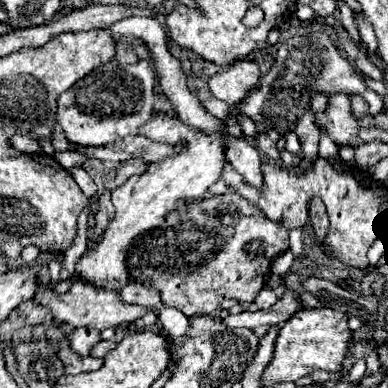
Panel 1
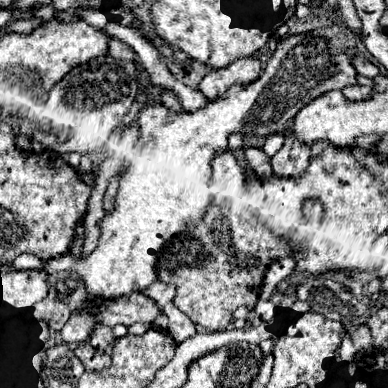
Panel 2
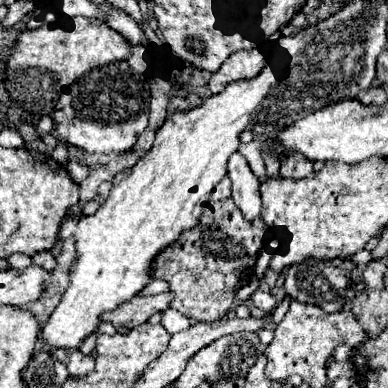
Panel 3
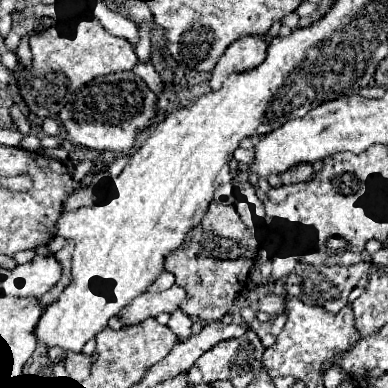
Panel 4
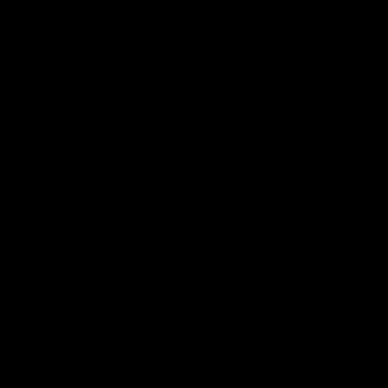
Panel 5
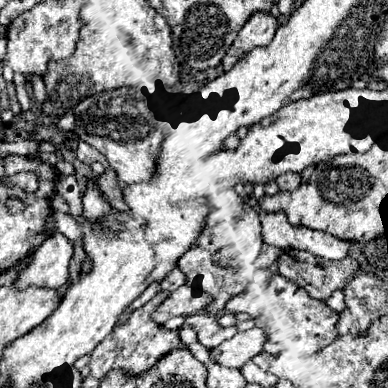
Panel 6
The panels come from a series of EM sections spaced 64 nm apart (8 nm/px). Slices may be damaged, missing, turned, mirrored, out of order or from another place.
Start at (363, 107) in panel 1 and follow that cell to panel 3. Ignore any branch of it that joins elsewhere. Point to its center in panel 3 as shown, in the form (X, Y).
(374, 96)

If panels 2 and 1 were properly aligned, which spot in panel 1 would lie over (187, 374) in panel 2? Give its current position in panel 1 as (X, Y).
(184, 368)

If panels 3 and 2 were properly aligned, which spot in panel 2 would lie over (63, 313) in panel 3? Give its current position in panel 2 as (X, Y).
(79, 312)

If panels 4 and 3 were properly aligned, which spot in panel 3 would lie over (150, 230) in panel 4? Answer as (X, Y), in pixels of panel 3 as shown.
(148, 236)

